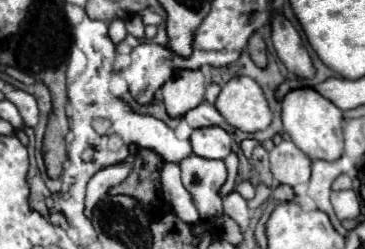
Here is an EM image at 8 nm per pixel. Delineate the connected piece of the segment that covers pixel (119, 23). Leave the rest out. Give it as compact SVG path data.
M111 20L109 22L109 34L111 34L111 42L115 42L115 46L119 46L127 36L125 20Z

